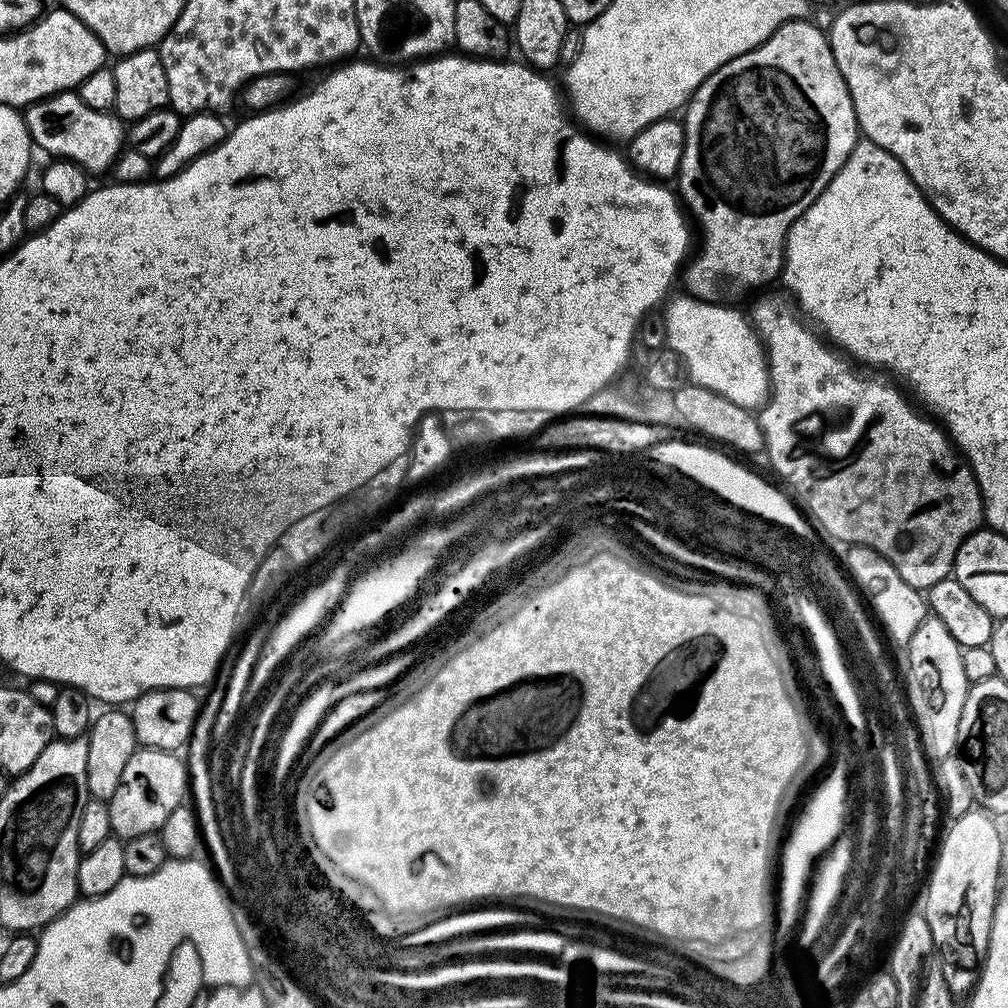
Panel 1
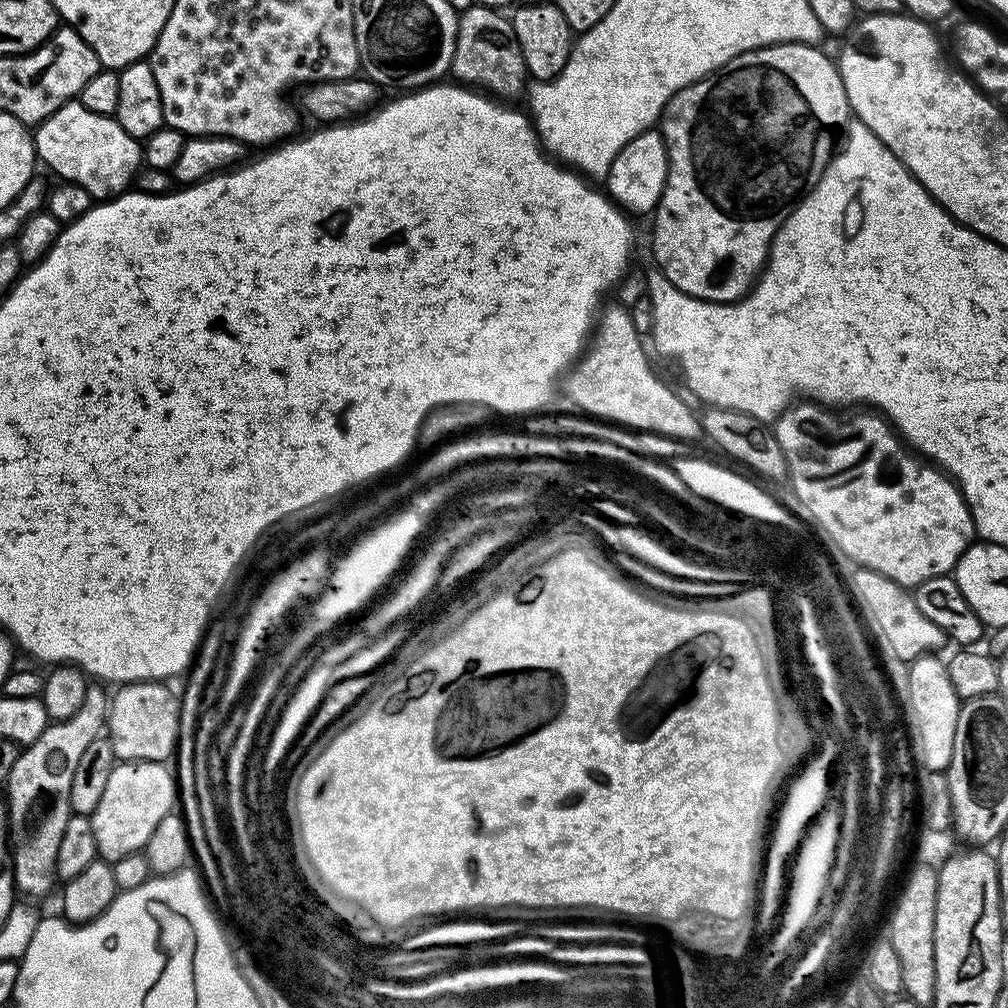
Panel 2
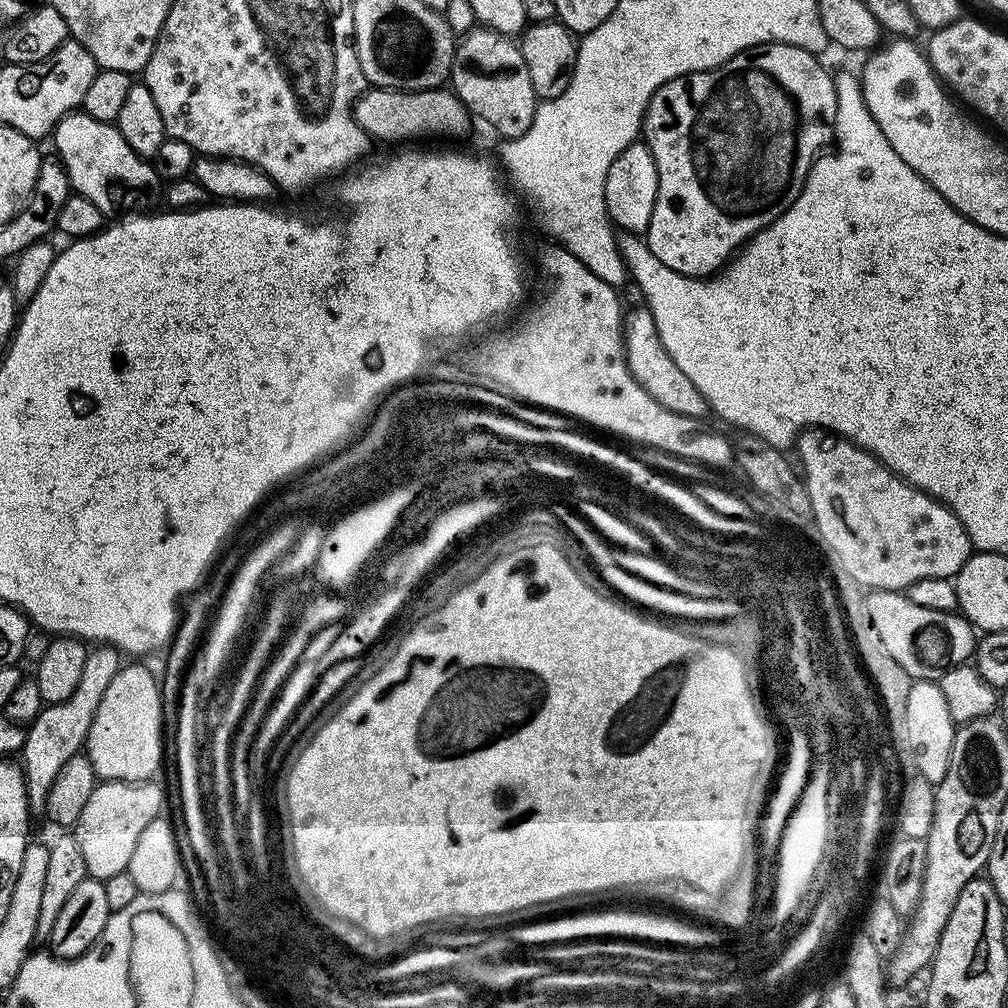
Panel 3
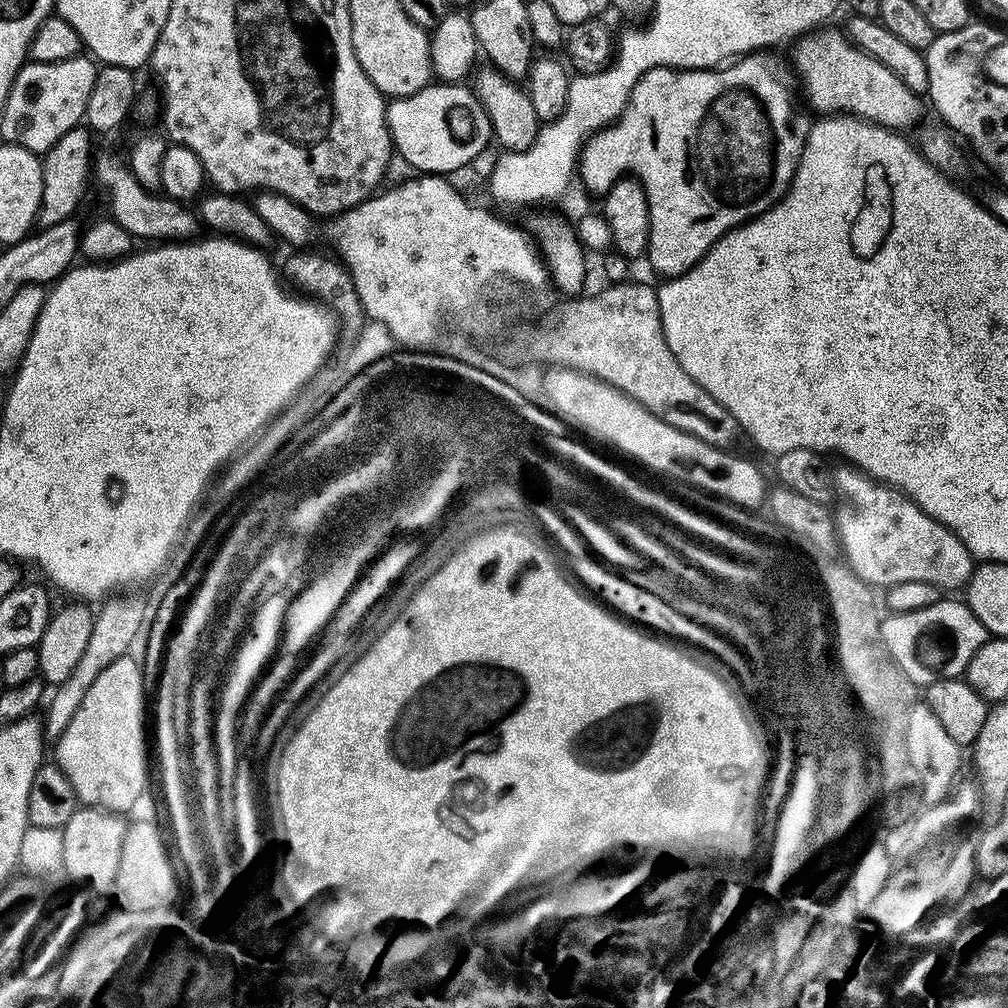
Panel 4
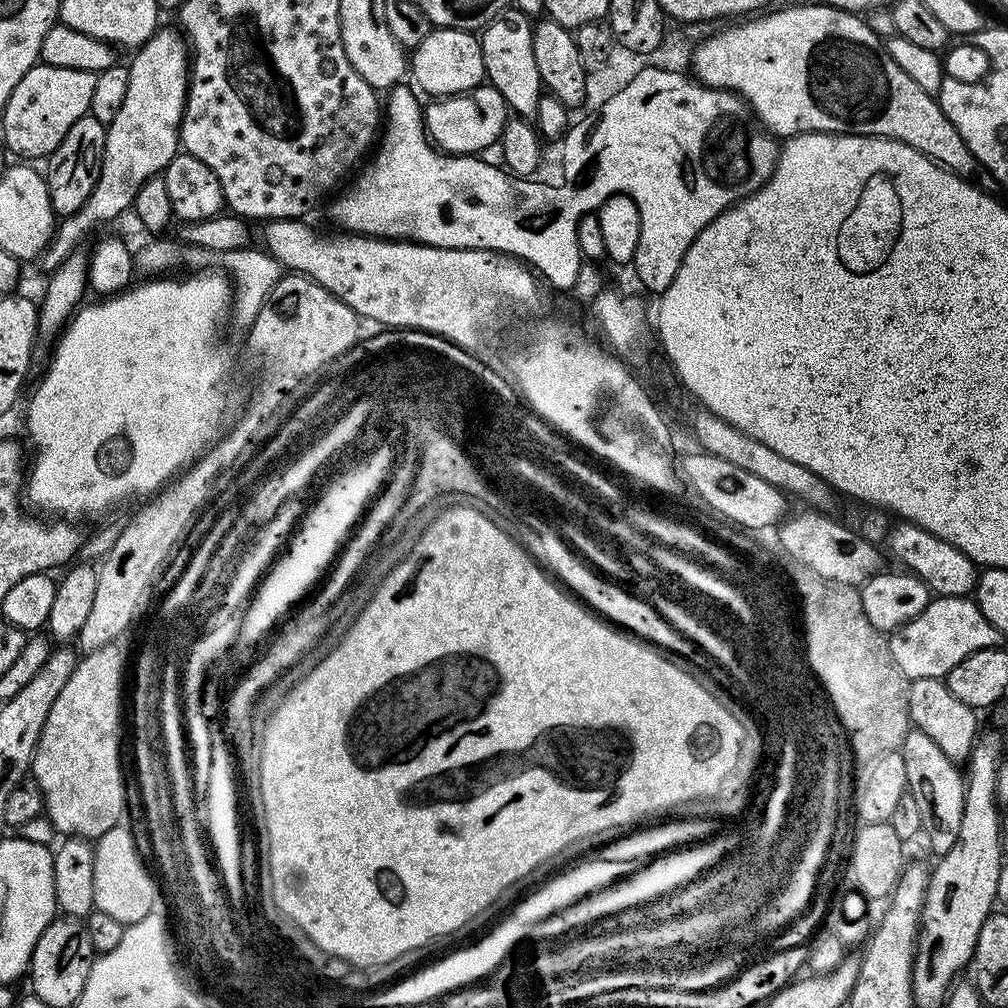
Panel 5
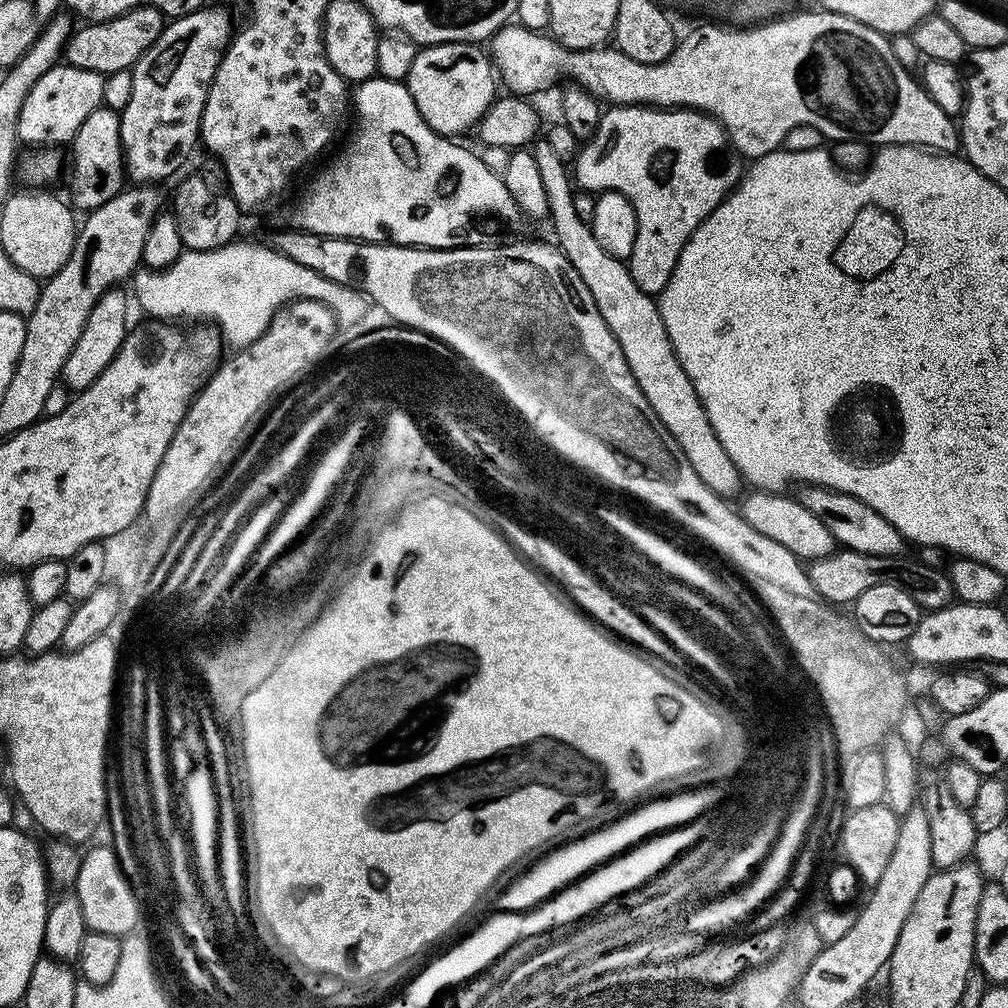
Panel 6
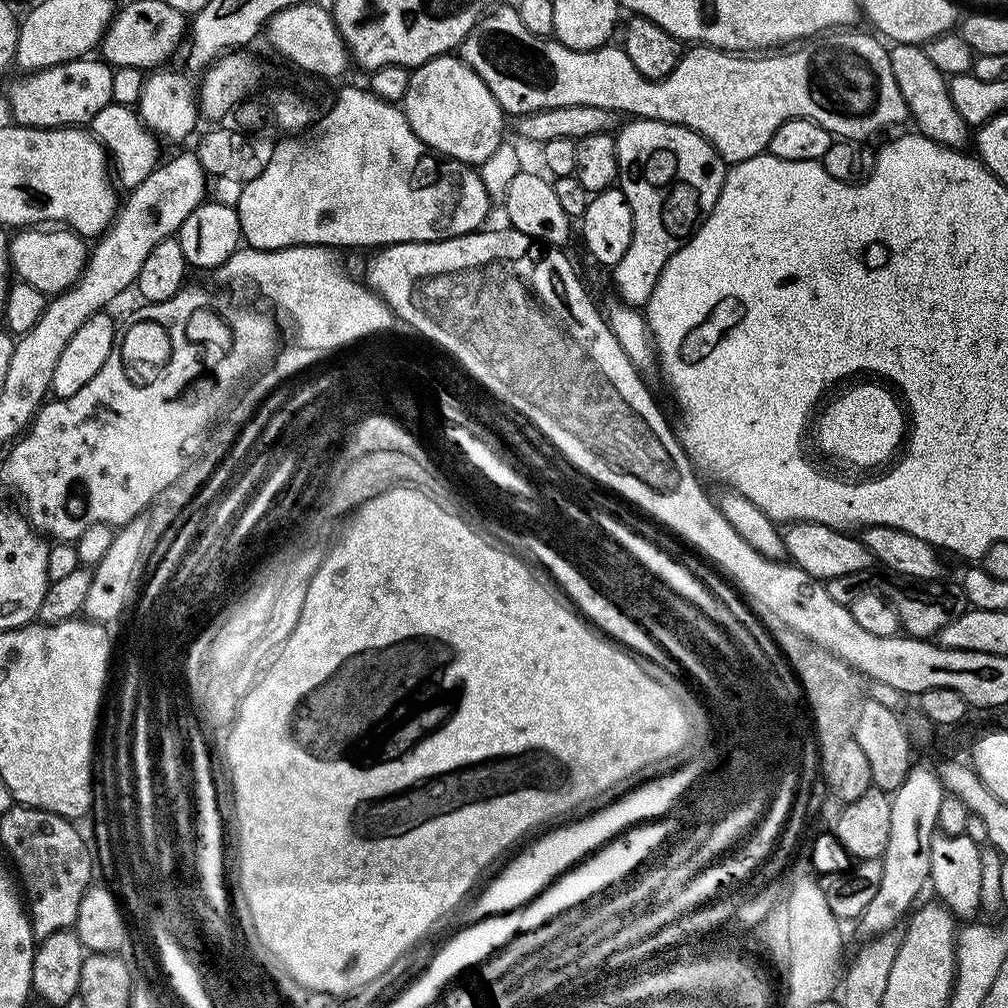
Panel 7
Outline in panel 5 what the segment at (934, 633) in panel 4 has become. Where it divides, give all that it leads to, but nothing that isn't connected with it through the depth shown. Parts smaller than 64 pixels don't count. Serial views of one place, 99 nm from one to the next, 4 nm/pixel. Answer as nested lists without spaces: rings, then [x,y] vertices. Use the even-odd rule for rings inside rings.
[[[941,596],[929,599],[926,610],[918,614],[910,622],[891,633],[888,649],[892,652],[898,670],[907,676],[909,681],[918,678],[947,677],[958,662],[962,662],[970,654],[986,652],[1001,643],[1000,631],[984,617],[975,599],[962,596]]]

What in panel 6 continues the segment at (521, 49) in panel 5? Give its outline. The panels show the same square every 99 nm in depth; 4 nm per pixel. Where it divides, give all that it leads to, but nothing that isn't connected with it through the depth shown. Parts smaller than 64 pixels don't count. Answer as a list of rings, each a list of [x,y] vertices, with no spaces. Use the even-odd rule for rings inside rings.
[[[540,138],[531,145],[530,151],[537,160],[539,177],[548,199],[547,215],[552,218],[552,228],[556,231],[555,243],[564,251],[574,270],[578,270],[578,278],[586,282],[586,290],[590,290],[590,298],[594,298],[594,306],[598,306],[602,322],[606,322],[610,334],[614,334],[626,358],[626,366],[630,366],[630,374],[634,374],[634,382],[638,382],[646,402],[650,402],[659,420],[678,442],[698,478],[717,495],[733,499],[742,485],[740,471],[714,434],[697,391],[673,350],[662,322],[659,303],[642,291],[638,282],[634,282],[625,261],[602,250],[598,238],[594,238],[591,224],[578,218],[574,187],[568,177],[569,165],[556,153],[554,146],[550,146],[548,139]]]

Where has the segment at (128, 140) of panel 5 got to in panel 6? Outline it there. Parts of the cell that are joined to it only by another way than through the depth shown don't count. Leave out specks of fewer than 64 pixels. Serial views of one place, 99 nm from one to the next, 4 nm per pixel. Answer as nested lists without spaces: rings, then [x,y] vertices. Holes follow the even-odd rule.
[[[205,6],[185,16],[169,19],[162,34],[138,58],[130,71],[130,102],[120,113],[120,146],[124,149],[124,171],[136,186],[156,186],[168,180],[188,160],[188,155],[200,144],[200,119],[206,106],[214,74],[234,35],[234,23],[220,8]]]

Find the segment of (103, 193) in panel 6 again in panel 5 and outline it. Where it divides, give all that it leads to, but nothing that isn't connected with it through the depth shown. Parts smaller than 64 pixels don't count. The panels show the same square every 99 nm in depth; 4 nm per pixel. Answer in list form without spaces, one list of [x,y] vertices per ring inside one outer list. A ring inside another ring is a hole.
[[[89,114],[78,118],[78,122],[70,126],[66,138],[62,138],[60,145],[47,157],[48,193],[52,199],[52,210],[57,217],[73,216],[84,205],[86,198],[90,198],[100,177],[100,163],[105,146],[106,125]]]

